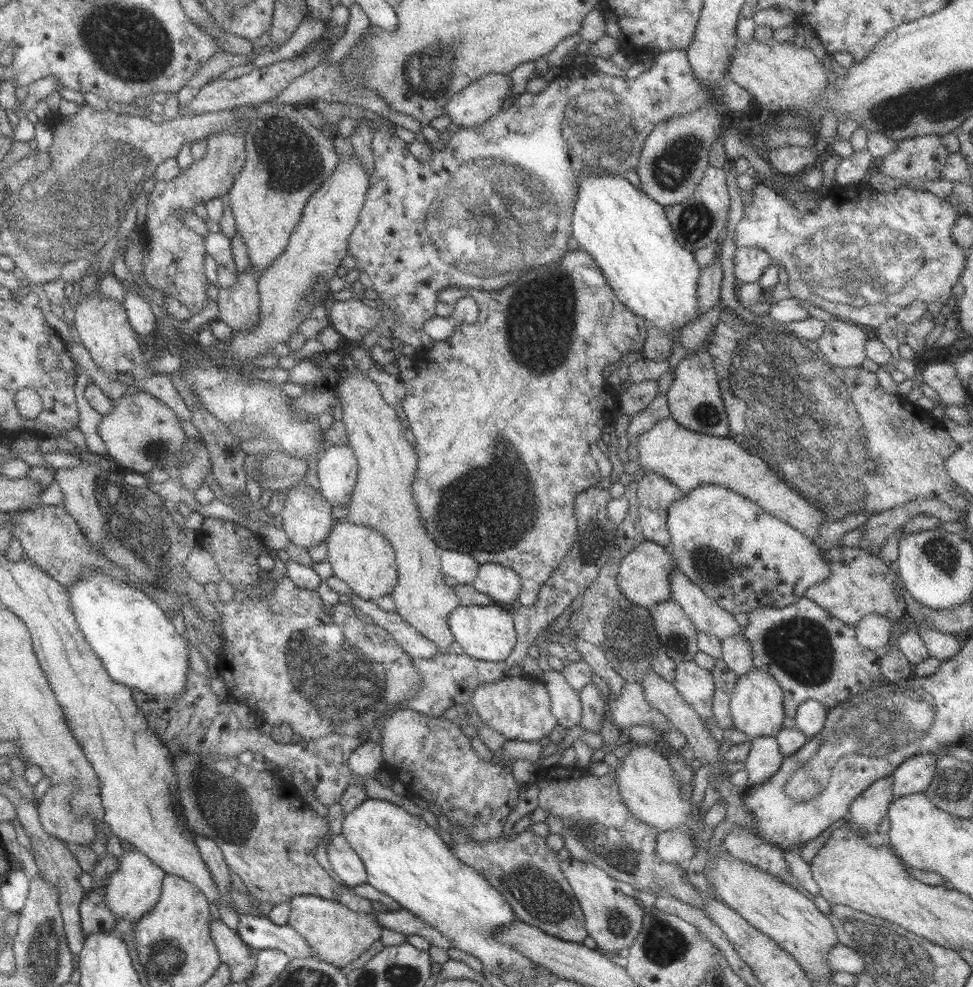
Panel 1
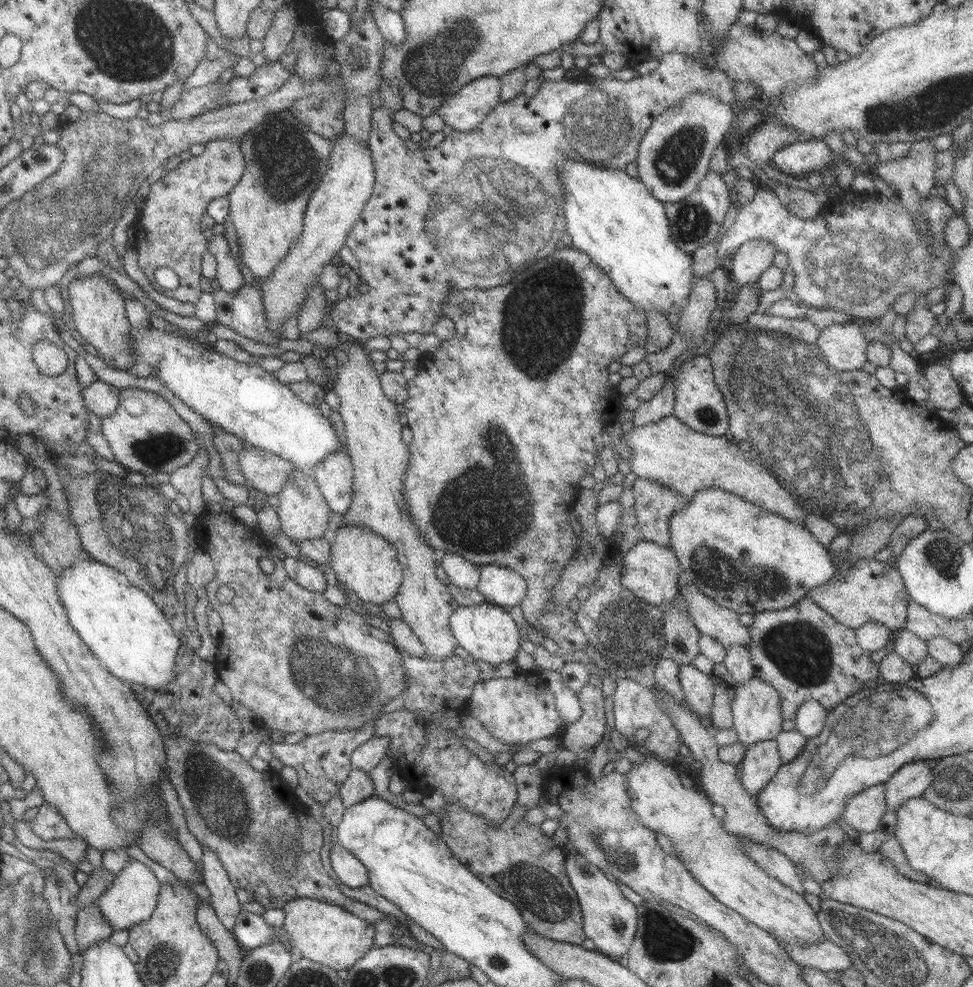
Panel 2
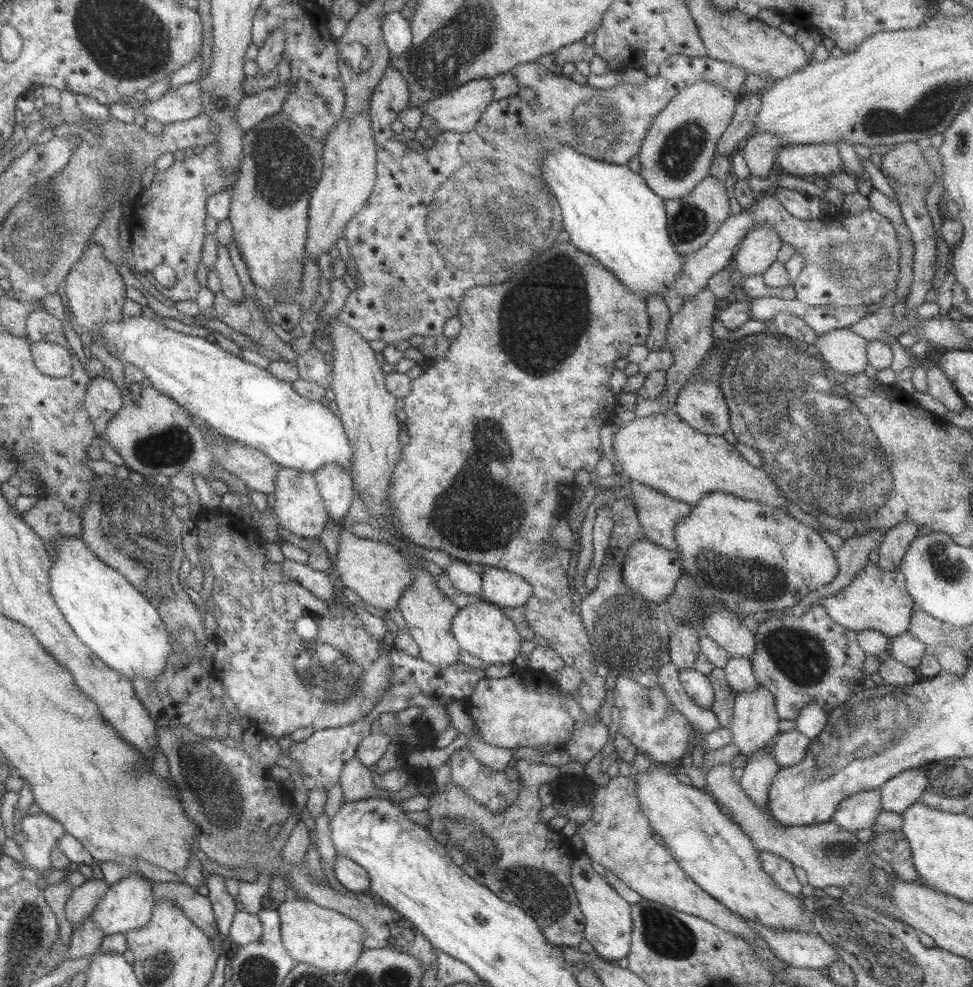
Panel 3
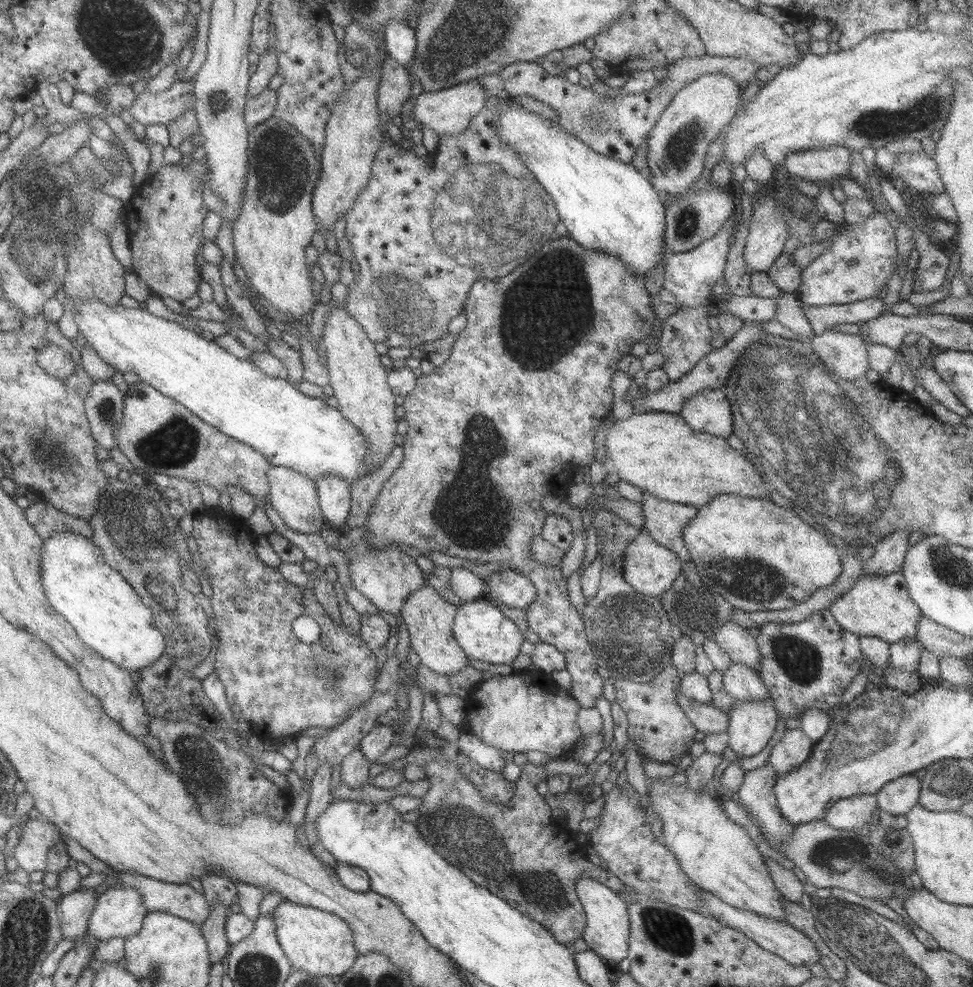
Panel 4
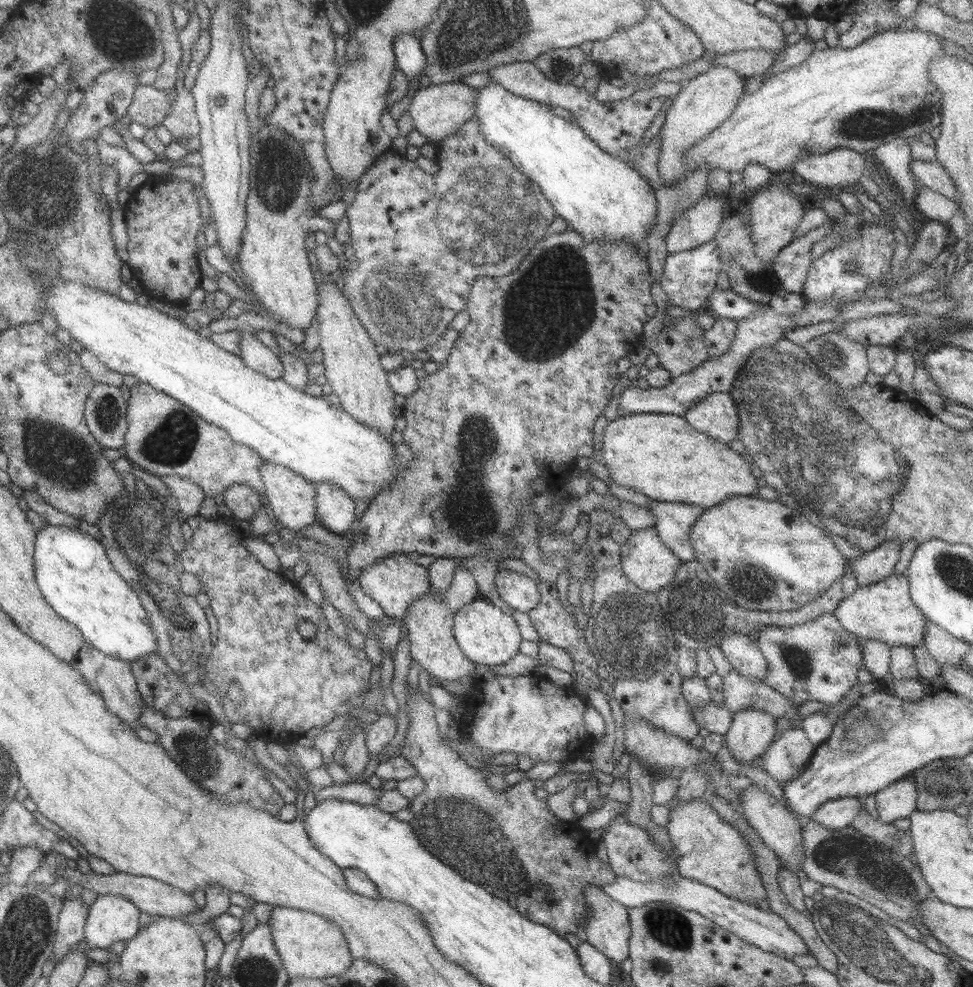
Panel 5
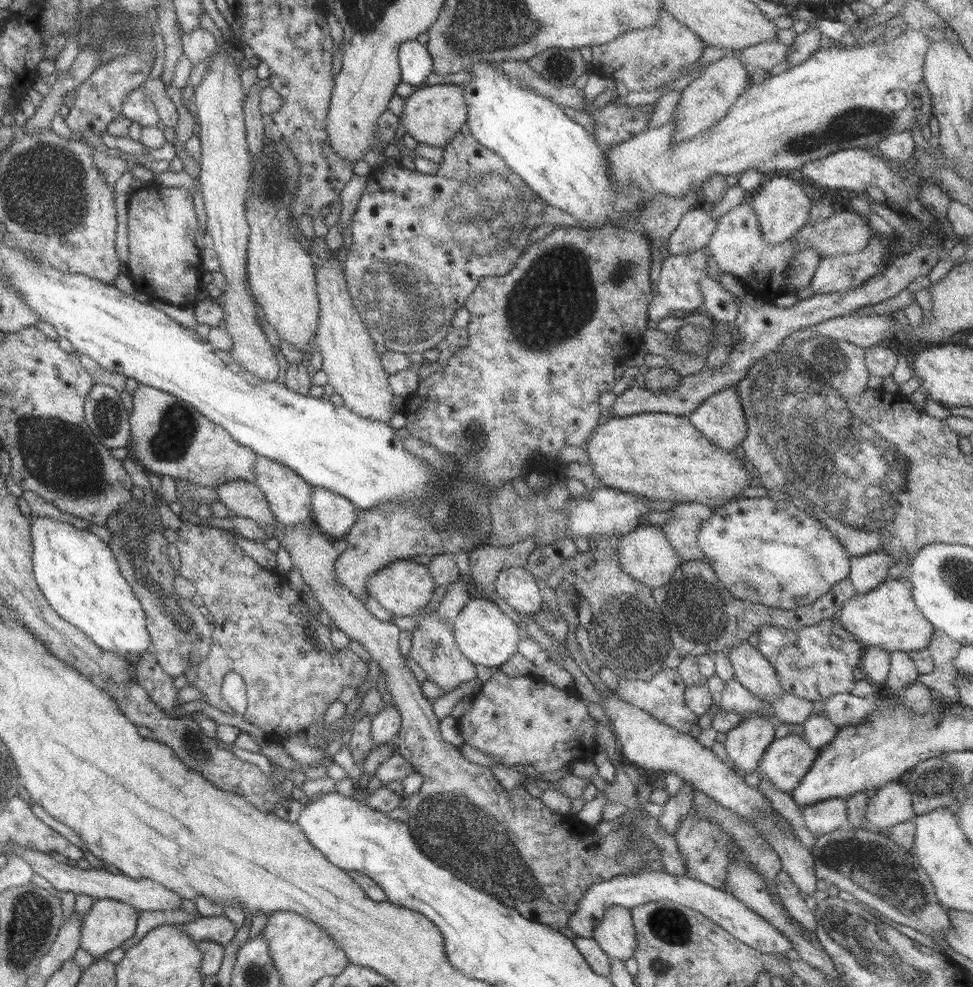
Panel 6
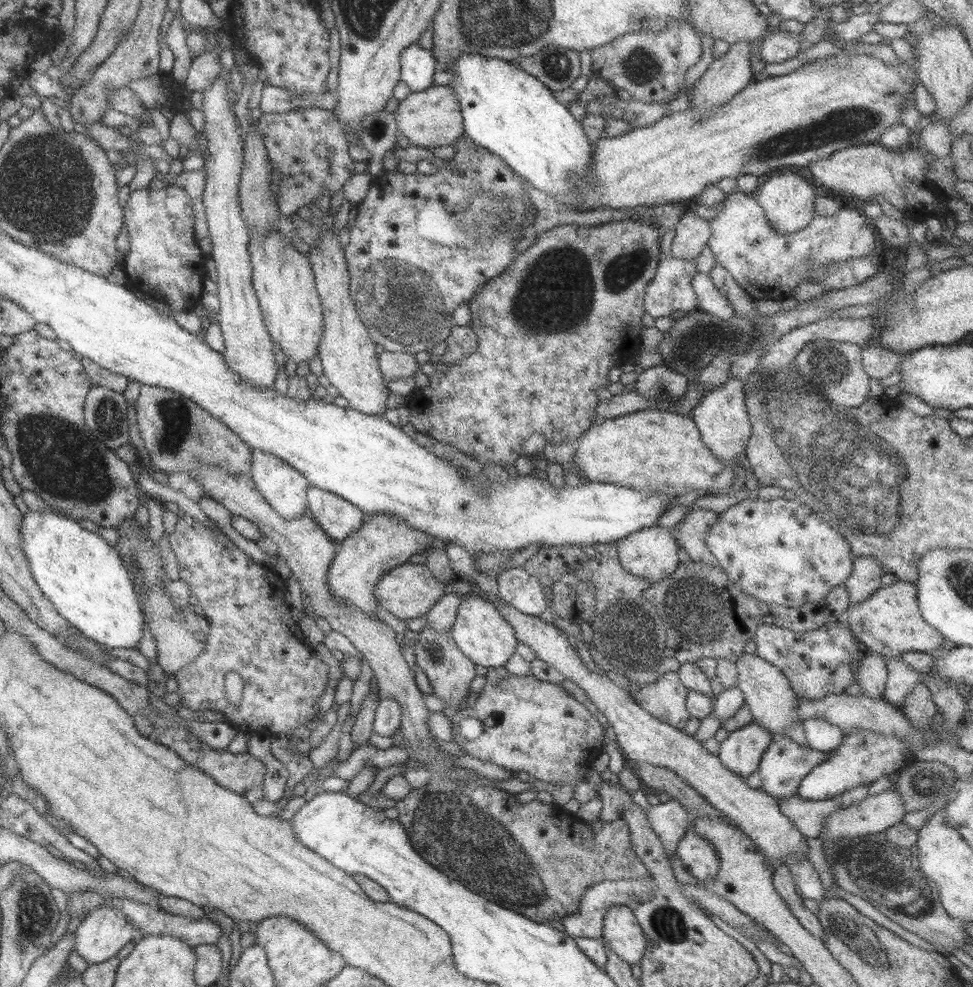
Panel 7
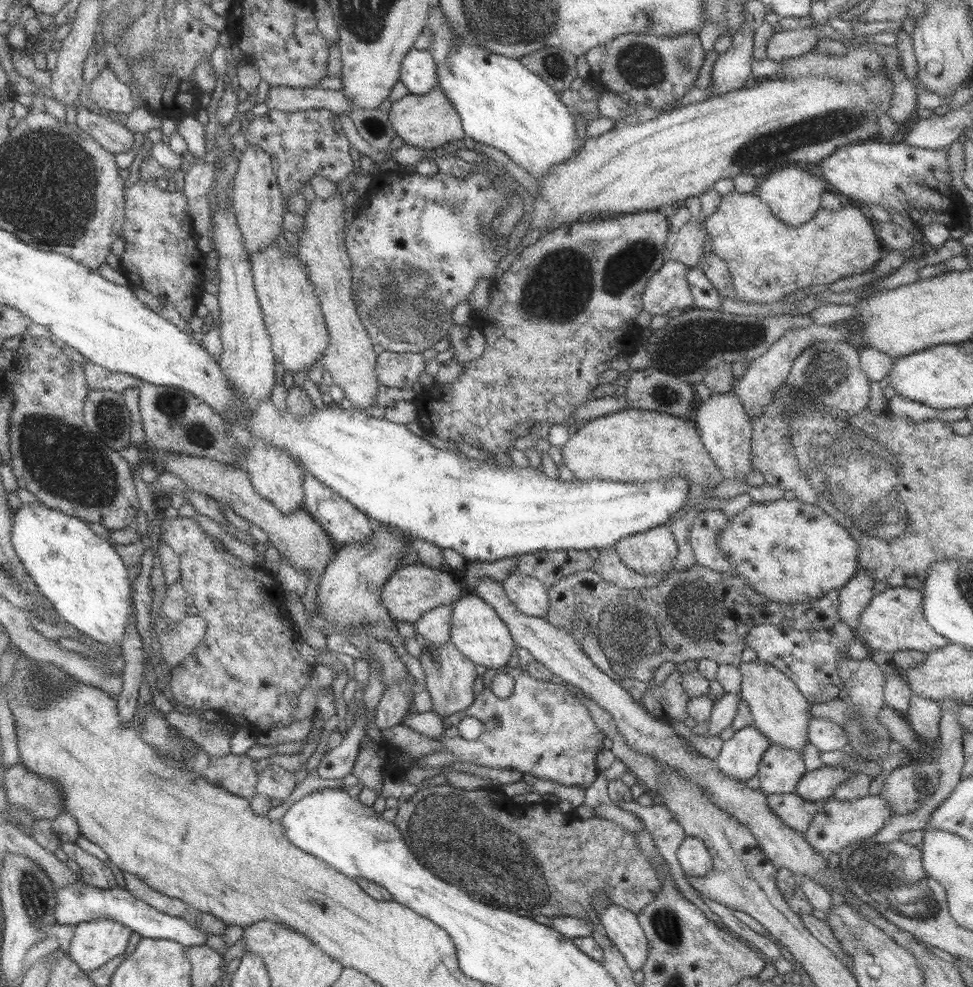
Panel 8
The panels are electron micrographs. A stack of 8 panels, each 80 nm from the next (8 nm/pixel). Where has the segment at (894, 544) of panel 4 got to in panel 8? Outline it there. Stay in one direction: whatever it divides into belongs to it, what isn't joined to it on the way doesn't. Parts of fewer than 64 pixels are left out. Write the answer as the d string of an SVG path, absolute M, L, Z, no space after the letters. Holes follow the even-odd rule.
M860 567L856 574L839 590L841 616L840 623L846 623L852 630L857 627L859 614L870 604L875 595L875 578Z

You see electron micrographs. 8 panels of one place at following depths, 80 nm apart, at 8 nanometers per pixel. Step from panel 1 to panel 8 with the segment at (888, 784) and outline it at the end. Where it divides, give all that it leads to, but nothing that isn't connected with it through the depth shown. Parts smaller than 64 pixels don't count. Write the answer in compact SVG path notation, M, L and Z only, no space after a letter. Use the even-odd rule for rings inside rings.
M797 793L766 794L766 802L774 809L784 824L803 834L808 830L810 823L813 822L823 805L822 801L802 800Z

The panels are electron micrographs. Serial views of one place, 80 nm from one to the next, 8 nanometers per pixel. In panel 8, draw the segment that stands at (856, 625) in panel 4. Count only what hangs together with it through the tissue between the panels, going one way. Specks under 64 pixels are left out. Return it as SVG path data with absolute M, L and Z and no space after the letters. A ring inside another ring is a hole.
M895 586L876 592L870 604L859 614L855 634L864 640L874 652L882 651L895 655L902 650L932 653L951 643L938 634L924 618L922 591L909 586Z

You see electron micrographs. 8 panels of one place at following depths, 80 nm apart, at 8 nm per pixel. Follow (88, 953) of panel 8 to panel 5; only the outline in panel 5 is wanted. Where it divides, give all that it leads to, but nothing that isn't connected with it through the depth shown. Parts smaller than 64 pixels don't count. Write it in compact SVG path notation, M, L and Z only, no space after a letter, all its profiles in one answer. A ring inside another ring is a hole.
M119 894L98 895L89 906L85 940L96 948L109 949L119 940L130 940L140 930L141 910Z

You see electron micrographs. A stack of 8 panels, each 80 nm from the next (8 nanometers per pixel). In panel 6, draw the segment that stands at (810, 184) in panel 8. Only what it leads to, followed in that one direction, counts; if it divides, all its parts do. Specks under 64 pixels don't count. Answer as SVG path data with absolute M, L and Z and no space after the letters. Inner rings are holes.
M778 173L770 182L766 182L764 186L750 195L750 200L758 215L758 223L762 227L762 239L768 245L780 245L794 239L798 235L798 230L807 225L813 206L812 199L803 192L801 184L794 182L784 173Z

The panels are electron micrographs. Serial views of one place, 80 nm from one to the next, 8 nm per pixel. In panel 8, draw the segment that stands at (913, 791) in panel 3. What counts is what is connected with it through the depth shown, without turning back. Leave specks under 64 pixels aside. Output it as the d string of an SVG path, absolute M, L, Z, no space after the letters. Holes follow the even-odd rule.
M867 795L854 801L838 801L830 798L823 802L804 836L817 852L825 855L832 852L839 854L847 844L875 836L894 815L894 809L880 795Z

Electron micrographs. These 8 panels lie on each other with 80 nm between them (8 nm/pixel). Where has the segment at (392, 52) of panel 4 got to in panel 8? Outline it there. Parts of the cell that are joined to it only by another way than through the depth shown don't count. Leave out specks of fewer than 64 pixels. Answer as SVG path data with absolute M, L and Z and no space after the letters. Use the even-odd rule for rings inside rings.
M412 47L403 58L400 80L415 95L427 94L438 86L437 64L432 53Z

